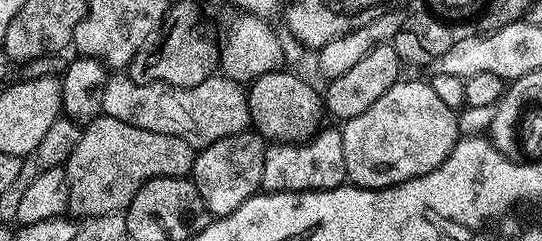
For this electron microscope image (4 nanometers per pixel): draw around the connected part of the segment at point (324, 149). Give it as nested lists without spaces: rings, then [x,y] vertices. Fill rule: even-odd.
[[[321,128],[315,137],[299,143],[272,143],[265,148],[262,163],[261,190],[266,193],[313,193],[337,189],[348,181],[346,171],[346,155],[342,151],[342,132],[339,128]]]

